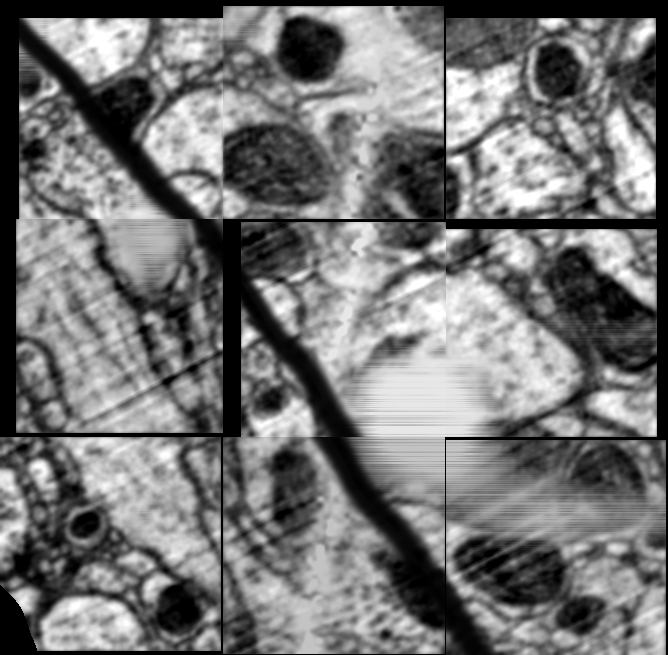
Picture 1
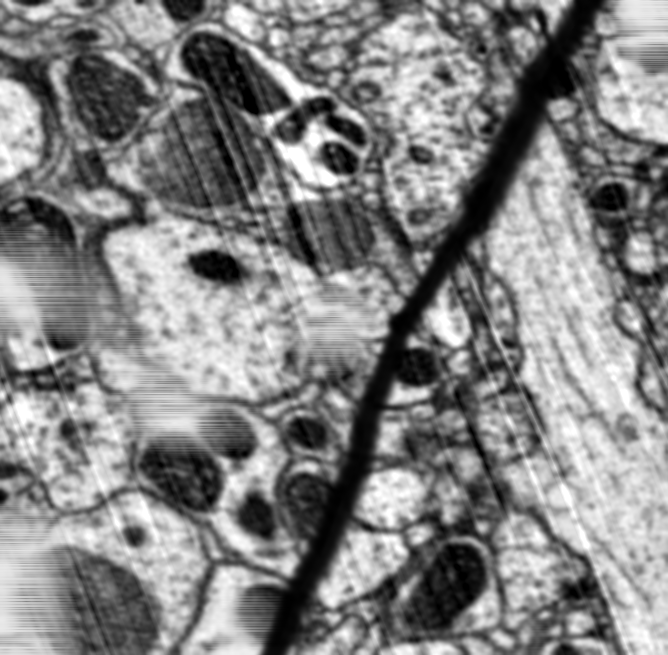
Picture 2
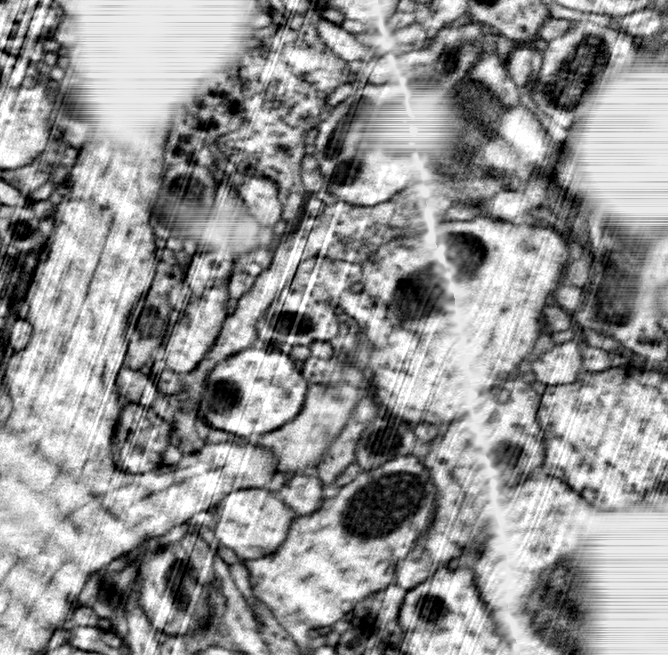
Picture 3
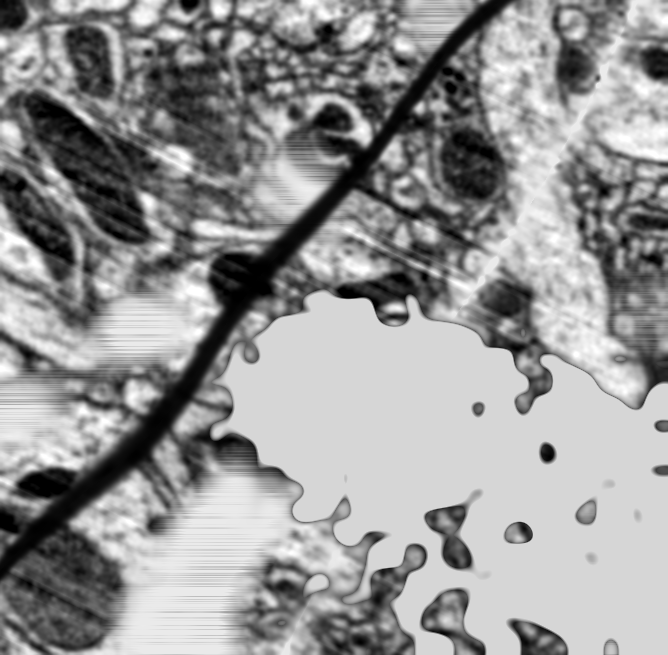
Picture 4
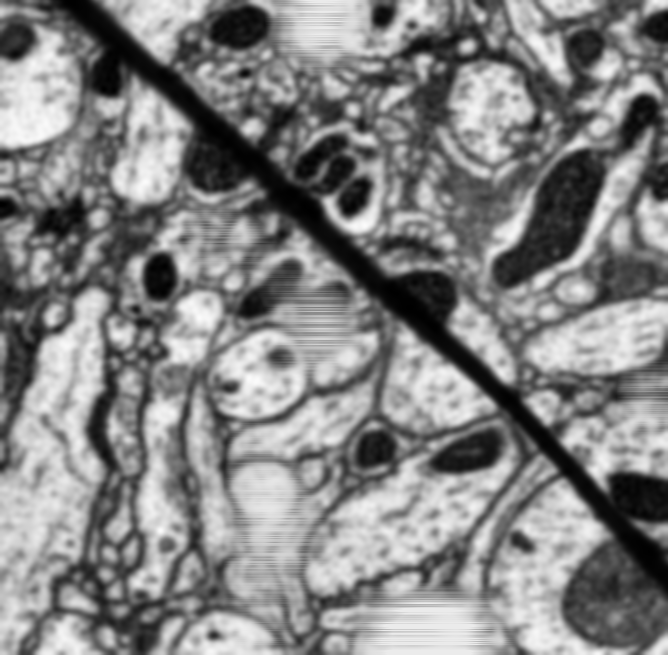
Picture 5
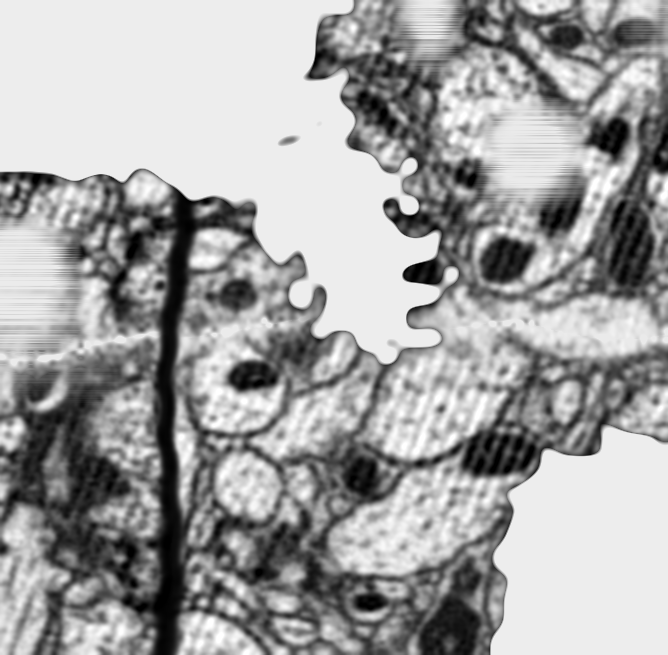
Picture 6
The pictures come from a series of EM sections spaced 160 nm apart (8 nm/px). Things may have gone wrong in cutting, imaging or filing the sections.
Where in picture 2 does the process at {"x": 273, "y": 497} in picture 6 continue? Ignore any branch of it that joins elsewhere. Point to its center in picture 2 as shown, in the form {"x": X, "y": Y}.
{"x": 388, "y": 499}

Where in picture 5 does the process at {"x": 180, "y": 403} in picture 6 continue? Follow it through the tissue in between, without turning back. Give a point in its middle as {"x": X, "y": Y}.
{"x": 191, "y": 574}

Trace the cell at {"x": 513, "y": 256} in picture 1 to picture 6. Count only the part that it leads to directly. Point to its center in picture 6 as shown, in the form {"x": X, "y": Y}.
{"x": 564, "y": 398}

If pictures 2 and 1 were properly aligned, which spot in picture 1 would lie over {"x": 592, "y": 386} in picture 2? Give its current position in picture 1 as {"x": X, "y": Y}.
{"x": 83, "y": 333}

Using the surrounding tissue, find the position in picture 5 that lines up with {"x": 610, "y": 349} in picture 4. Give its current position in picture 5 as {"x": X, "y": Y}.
{"x": 54, "y": 336}

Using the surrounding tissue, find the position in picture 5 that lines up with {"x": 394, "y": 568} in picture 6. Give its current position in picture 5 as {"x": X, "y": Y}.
{"x": 399, "y": 560}

